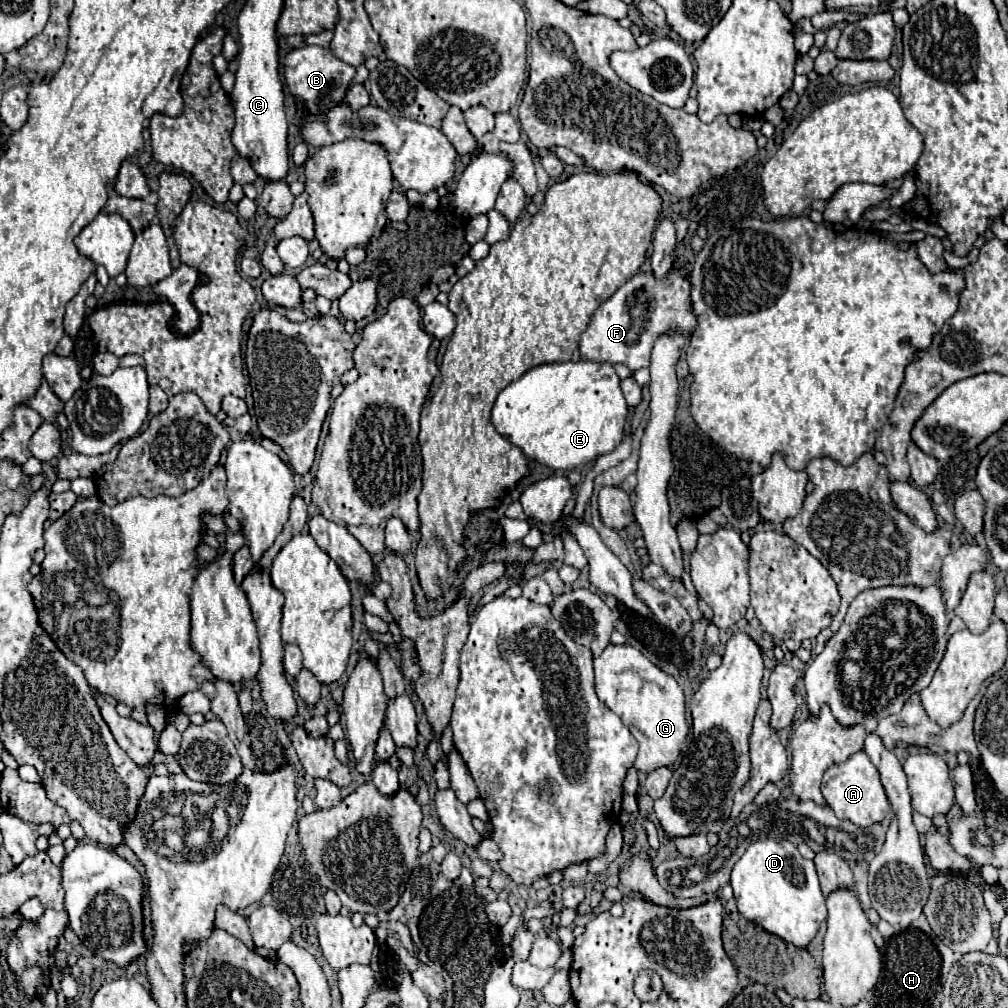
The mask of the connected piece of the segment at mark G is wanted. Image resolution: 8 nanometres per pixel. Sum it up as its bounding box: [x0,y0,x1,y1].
[594,643,688,773]

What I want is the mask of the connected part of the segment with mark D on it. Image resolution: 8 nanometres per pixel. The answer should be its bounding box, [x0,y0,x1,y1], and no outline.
[730,839,826,947]

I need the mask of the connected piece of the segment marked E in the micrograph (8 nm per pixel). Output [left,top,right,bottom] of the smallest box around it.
[492,361,628,471]

